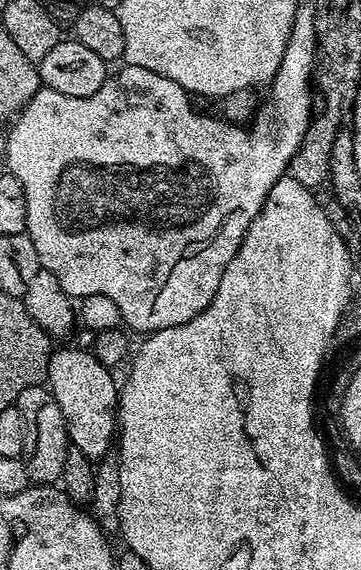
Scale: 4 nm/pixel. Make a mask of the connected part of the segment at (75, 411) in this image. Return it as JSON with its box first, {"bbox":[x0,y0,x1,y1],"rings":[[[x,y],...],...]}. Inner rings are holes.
{"bbox":[47,347,119,462],"rings":[[[58,347],[49,357],[47,387],[53,393],[54,400],[59,404],[63,418],[68,424],[69,443],[83,454],[87,454],[87,458],[94,462],[100,462],[111,451],[119,432],[119,384],[118,381],[113,381],[113,375],[110,369],[104,368],[94,358],[92,351],[86,349],[84,352],[81,348]]]}

